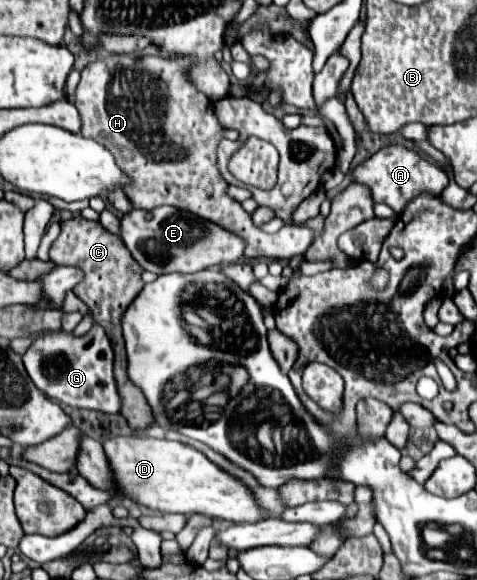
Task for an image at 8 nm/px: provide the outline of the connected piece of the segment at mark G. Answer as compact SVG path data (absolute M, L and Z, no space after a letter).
M94 324L82 336L74 336L62 328L46 330L30 344L22 358L28 376L46 396L74 408L100 410L108 414L120 412L120 396L116 392L116 382L112 376L112 346L100 324Z

